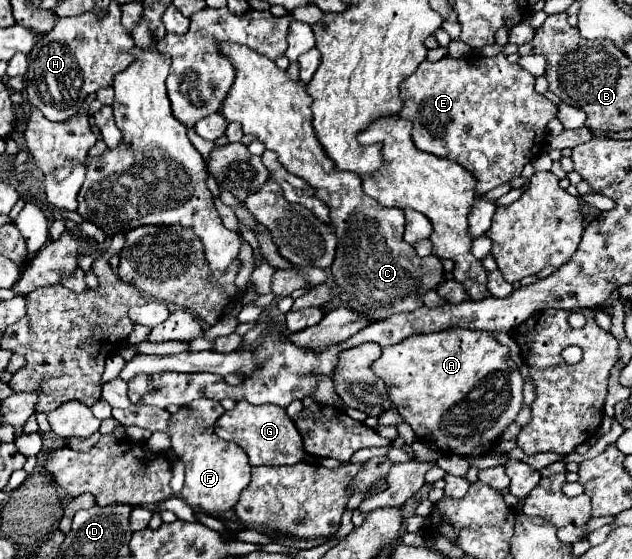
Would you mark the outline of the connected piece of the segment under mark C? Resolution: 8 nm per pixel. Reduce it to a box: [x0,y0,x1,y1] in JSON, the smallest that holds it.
[221,44,445,324]

